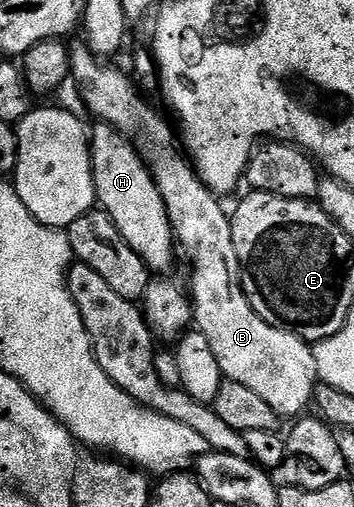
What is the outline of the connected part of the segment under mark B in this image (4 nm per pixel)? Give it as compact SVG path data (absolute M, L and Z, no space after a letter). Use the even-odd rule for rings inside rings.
M79 43L80 45L72 45L70 49L70 56L72 58L72 68L70 70L71 80L74 82L76 80L76 89L80 92L80 97L84 100L84 105L93 113L97 118L97 122L103 123L111 127L111 129L116 129L117 132L121 133L124 138L127 138L131 142L133 148L136 149L137 156L140 157L140 160L148 166L150 175L154 179L154 183L158 187L158 195L162 195L162 203L166 207L166 215L170 219L172 224L172 236L176 238L179 246L188 252L188 257L192 260L192 289L190 285L190 296L192 299L192 308L194 310L194 325L199 333L206 335L206 340L210 343L210 351L214 351L214 359L218 359L218 367L222 367L225 378L227 380L233 381L234 383L242 383L242 387L250 387L250 391L255 391L256 394L262 395L262 399L266 399L266 403L270 403L272 410L280 414L281 418L296 419L305 412L304 409L313 404L312 393L317 387L318 378L316 375L316 354L314 352L313 346L309 342L303 341L298 335L288 332L286 329L276 329L270 323L266 323L261 319L260 316L254 311L254 307L250 307L250 303L246 299L244 294L244 288L240 285L240 264L238 263L238 251L234 251L234 235L232 234L232 219L229 213L229 210L226 208L223 209L220 206L221 198L217 194L211 193L208 190L206 185L202 183L200 176L197 175L196 170L192 168L192 162L187 156L182 155L181 146L177 143L177 140L174 138L174 129L171 124L167 125L146 102L143 101L140 96L142 96L141 90L137 88L135 84L130 80L128 82L128 77L120 69L111 69L111 64L105 63L101 58L97 57L95 53L89 51L87 44Z

